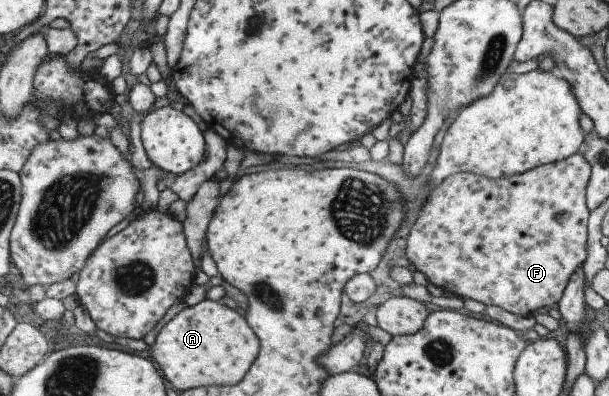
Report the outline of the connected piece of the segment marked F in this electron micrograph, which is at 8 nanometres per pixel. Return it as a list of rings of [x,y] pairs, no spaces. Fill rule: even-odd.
[[[577,152],[563,160],[545,163],[521,174],[508,177],[503,176],[501,178],[488,179],[479,177],[473,173],[457,173],[448,176],[430,192],[430,195],[412,222],[405,239],[405,256],[408,262],[413,264],[415,270],[424,274],[429,283],[433,284],[433,286],[438,286],[442,290],[445,290],[445,292],[449,292],[449,294],[453,294],[455,297],[461,299],[471,298],[481,302],[485,306],[496,306],[501,310],[520,317],[534,315],[535,310],[539,310],[543,306],[551,306],[555,302],[558,302],[568,278],[577,267],[581,267],[586,257],[586,224],[589,210],[585,204],[584,190],[589,175],[590,166],[587,164],[586,158],[583,158],[583,155]]]

